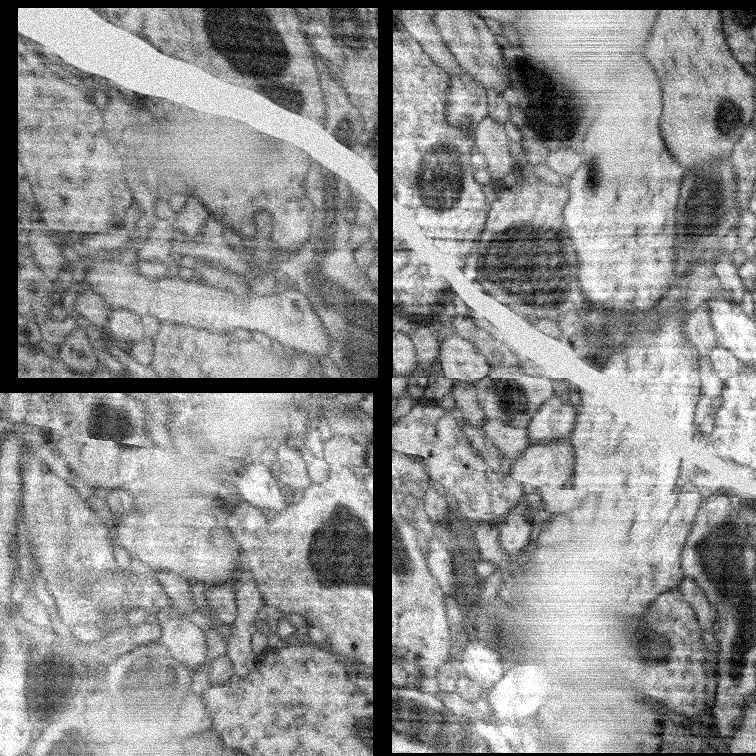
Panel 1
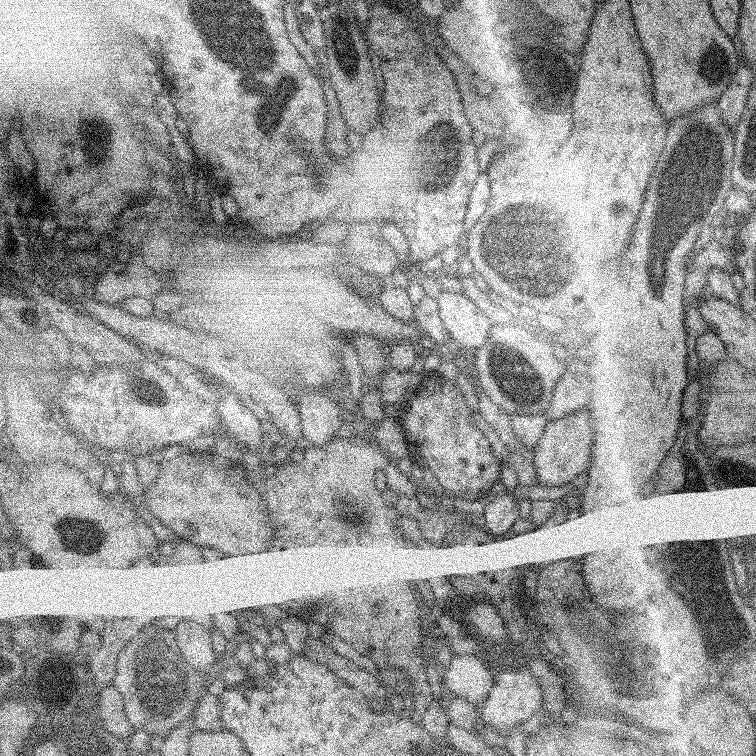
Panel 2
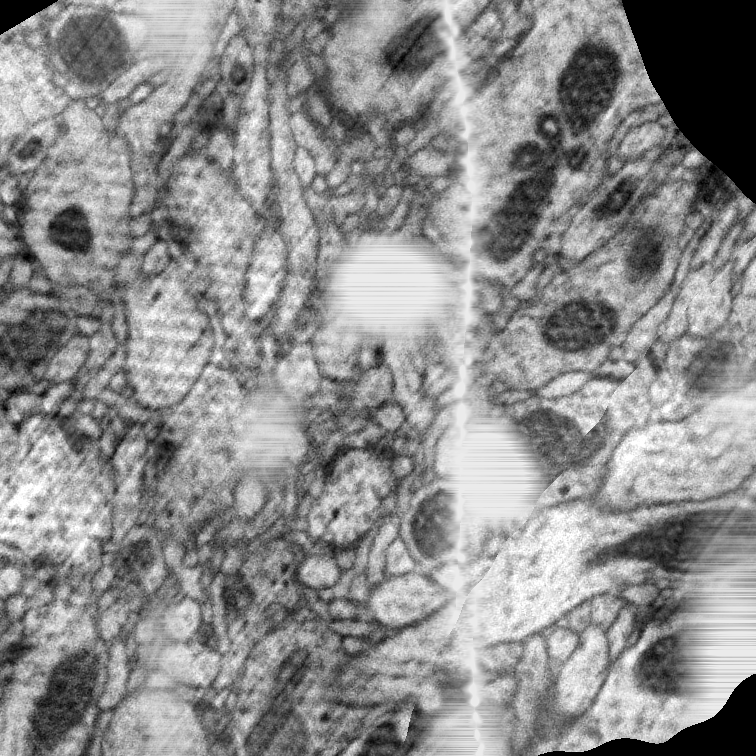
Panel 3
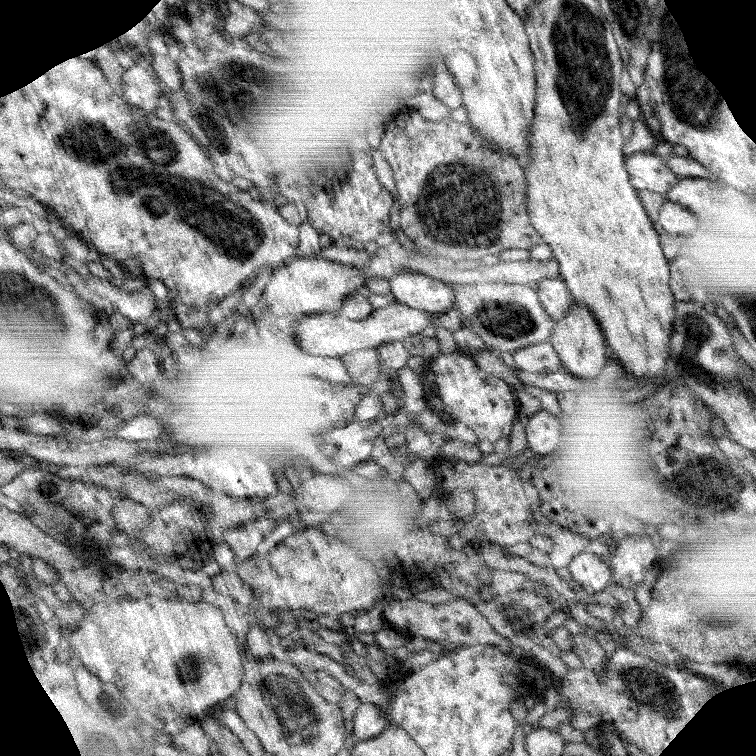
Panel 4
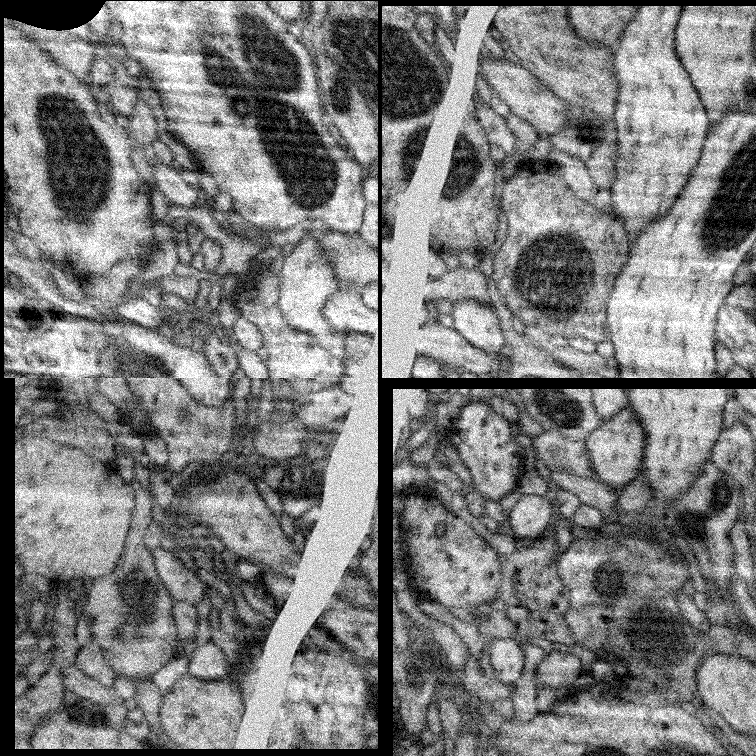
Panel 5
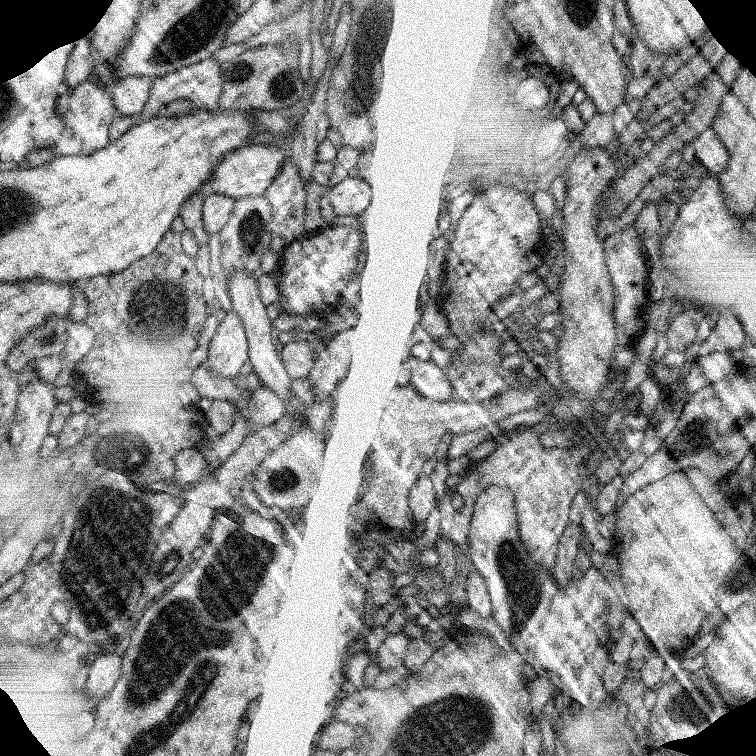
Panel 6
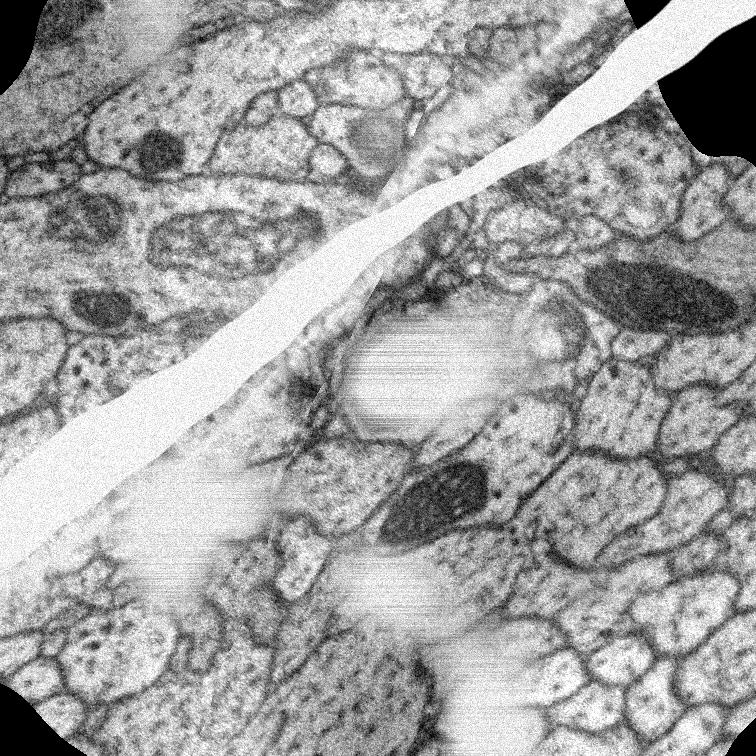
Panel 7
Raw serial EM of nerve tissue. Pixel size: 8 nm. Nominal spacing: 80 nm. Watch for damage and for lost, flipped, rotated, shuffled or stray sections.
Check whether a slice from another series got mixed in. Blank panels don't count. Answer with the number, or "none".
7

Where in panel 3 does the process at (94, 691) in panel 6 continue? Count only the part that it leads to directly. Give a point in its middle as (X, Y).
(638, 143)

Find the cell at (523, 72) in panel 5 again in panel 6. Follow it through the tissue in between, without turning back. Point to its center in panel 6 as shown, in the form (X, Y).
(29, 426)

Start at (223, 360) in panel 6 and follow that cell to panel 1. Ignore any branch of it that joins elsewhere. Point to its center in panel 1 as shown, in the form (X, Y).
(466, 368)

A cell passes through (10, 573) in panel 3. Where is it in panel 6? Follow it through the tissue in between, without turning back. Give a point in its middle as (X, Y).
(711, 151)

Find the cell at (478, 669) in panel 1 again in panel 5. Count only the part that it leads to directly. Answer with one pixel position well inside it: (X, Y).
(507, 656)

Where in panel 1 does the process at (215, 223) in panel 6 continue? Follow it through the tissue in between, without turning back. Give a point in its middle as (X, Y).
(556, 422)

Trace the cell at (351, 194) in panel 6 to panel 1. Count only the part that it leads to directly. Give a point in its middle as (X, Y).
(516, 531)

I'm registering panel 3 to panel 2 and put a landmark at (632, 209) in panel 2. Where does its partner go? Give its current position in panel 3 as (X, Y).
(638, 508)

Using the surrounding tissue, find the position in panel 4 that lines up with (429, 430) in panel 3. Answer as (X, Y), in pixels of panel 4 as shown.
(409, 320)

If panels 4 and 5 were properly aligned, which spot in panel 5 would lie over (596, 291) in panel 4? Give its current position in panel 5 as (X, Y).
(649, 420)

